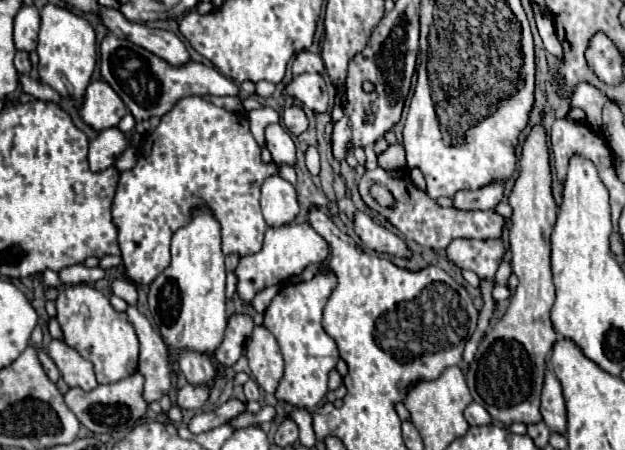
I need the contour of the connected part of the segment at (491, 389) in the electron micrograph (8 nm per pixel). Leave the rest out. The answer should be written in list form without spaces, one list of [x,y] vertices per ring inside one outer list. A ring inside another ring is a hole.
[[[536,124],[522,144],[520,172],[508,196],[508,204],[512,206],[512,218],[510,218],[512,270],[518,276],[518,288],[510,298],[510,306],[504,312],[504,316],[492,326],[492,330],[480,342],[474,362],[466,372],[466,382],[472,392],[472,398],[478,404],[482,404],[488,410],[488,414],[494,420],[502,422],[504,426],[510,426],[512,422],[532,424],[542,420],[538,408],[540,408],[540,390],[544,382],[544,362],[552,344],[558,340],[558,332],[554,330],[554,324],[550,320],[550,308],[554,304],[554,284],[552,284],[552,272],[550,272],[550,230],[556,218],[556,202],[552,198],[550,184],[552,184],[552,174],[550,174],[550,152],[548,152],[546,128],[544,124]]]

